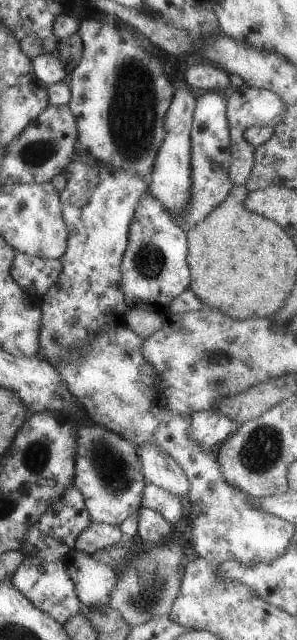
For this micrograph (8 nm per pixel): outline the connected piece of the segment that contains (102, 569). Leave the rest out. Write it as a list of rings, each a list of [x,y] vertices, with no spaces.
[[[74,547],[62,557],[62,561],[83,607],[107,603],[109,593],[118,580],[116,570]]]

